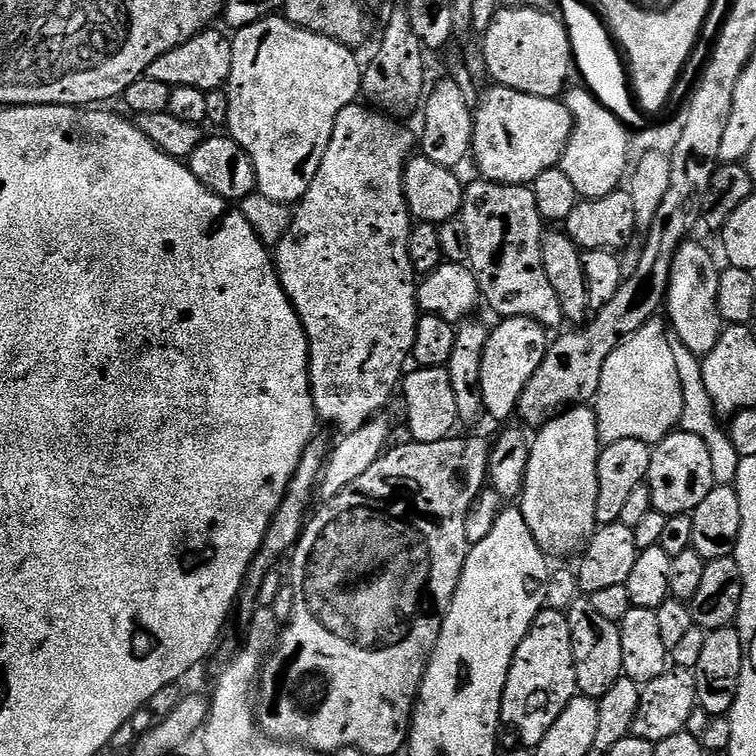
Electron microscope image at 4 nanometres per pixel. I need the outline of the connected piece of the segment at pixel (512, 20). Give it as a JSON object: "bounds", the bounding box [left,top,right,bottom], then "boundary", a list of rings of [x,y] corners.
{"bounds":[482,6,574,100],"boundary":[[[504,6],[494,14],[482,40],[485,73],[492,75],[499,87],[551,100],[569,87],[568,75],[574,72],[572,40],[559,15],[542,8]]]}

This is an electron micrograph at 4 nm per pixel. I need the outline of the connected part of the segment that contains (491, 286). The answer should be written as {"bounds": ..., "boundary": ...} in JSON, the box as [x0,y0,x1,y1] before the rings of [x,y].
{"bounds":[459,178,565,330],"boundary":[[[476,178],[476,181],[474,181],[472,185],[469,183],[467,187],[465,187],[464,204],[460,207],[459,219],[463,220],[464,225],[466,226],[466,239],[470,242],[467,263],[470,265],[472,273],[476,275],[476,281],[480,287],[480,295],[483,303],[485,305],[488,303],[489,306],[497,312],[497,317],[500,318],[507,318],[509,316],[525,316],[531,320],[537,320],[539,324],[543,324],[545,329],[548,330],[553,330],[552,328],[558,327],[559,324],[563,325],[565,323],[565,319],[562,308],[559,305],[558,296],[555,294],[553,287],[550,286],[549,279],[546,278],[546,272],[542,266],[542,246],[546,228],[541,221],[540,211],[536,205],[536,199],[534,198],[531,187],[523,184],[495,184],[492,180]]]}

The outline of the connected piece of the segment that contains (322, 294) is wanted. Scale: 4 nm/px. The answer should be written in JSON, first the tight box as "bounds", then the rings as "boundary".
{"bounds":[274,102,418,434],"boundary":[[[360,102],[346,106],[334,122],[334,134],[330,134],[330,146],[326,146],[326,154],[322,154],[322,162],[318,166],[318,174],[314,174],[314,182],[310,182],[310,190],[306,190],[306,194],[295,205],[292,225],[282,238],[282,242],[274,248],[276,277],[280,279],[282,290],[290,298],[308,339],[308,384],[312,388],[316,415],[323,423],[325,420],[326,423],[341,428],[339,431],[344,434],[358,430],[373,416],[384,410],[383,407],[391,398],[392,391],[395,388],[397,391],[405,375],[404,363],[406,365],[409,363],[414,346],[414,330],[418,319],[416,303],[418,277],[410,266],[408,257],[408,239],[414,221],[404,197],[404,167],[407,166],[414,152],[414,132],[404,124],[407,123],[384,115],[381,111]]]}

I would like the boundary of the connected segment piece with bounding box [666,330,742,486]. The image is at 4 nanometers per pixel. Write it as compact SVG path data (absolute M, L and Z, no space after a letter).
M667 331L666 341L673 353L682 388L683 410L678 425L679 429L694 434L695 437L702 438L703 442L706 443L706 450L710 453L710 462L713 463L713 475L716 485L733 485L742 457L737 454L732 440L728 438L727 431L722 426L720 428L718 424L719 419L712 404L712 399L706 393L706 386L702 381L701 359L694 355L692 351L686 349L676 332Z

